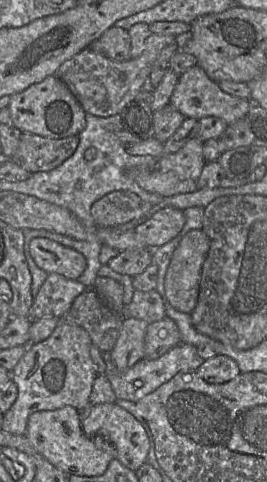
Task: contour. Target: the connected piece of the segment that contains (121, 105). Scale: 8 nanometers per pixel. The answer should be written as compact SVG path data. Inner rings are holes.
M151 34L143 53L138 58L127 61L113 60L87 47L66 60L55 75L68 86L86 113L100 117L113 116L120 114L138 95L162 49L174 42L176 36Z

